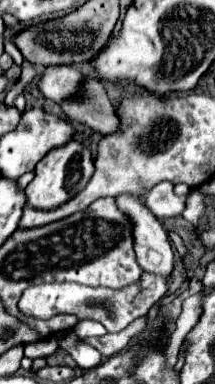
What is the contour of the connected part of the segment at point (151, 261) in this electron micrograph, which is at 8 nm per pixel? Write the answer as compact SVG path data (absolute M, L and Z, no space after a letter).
M131 195L117 197L117 205L133 219L135 225L135 253L137 263L143 271L157 273L157 275L171 275L173 271L173 257L171 257L171 243L167 237L165 227Z

